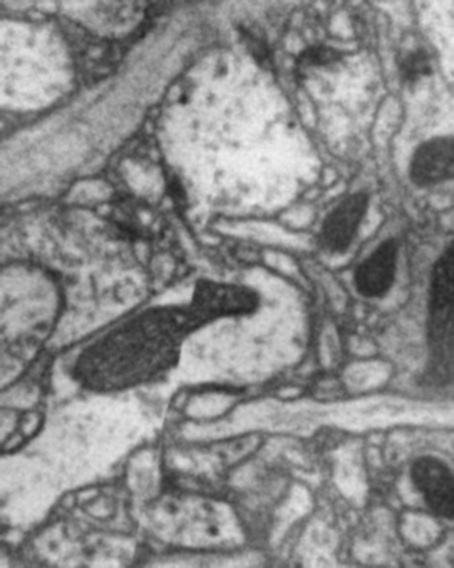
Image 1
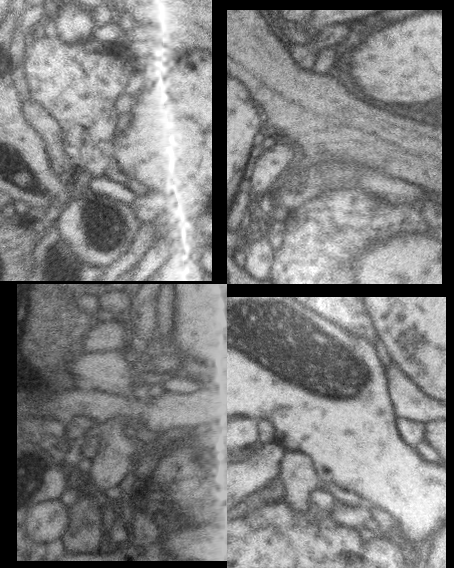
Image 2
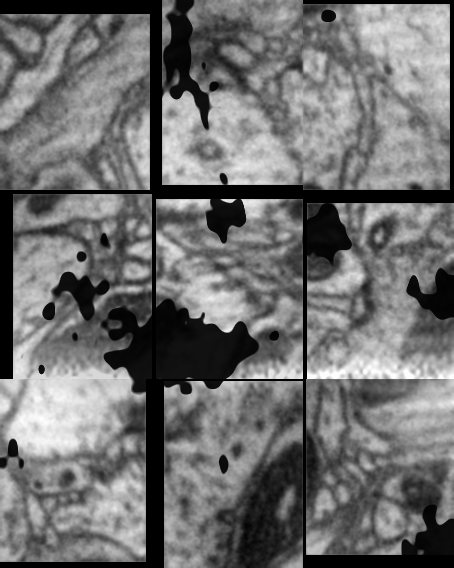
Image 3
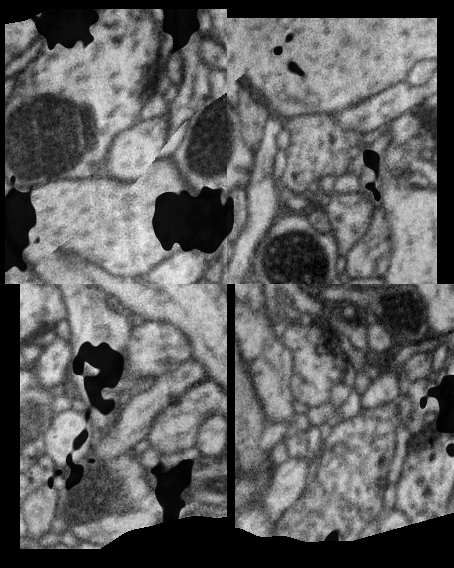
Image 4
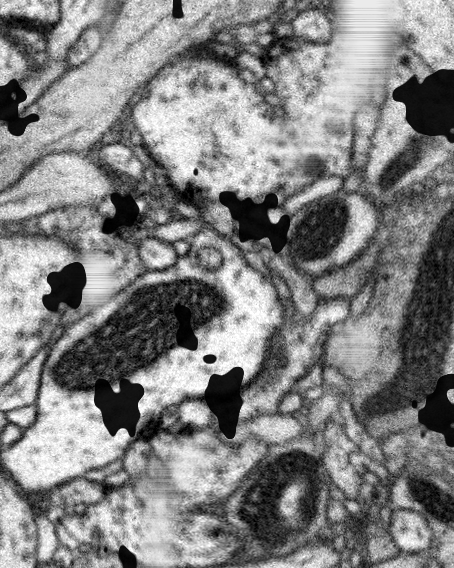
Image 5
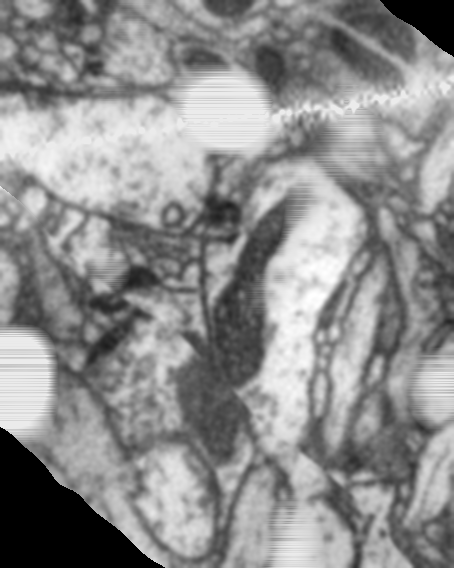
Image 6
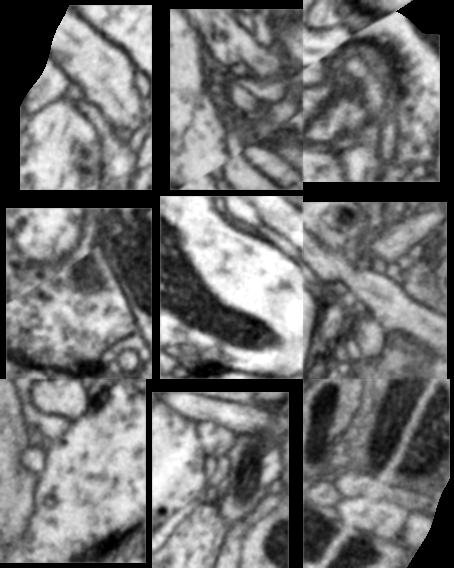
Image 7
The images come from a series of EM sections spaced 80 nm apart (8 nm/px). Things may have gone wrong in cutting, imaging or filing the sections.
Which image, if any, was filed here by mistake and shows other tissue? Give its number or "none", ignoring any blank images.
4

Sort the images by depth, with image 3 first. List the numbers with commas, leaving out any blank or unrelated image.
3, 5, 2, 1, 7, 6

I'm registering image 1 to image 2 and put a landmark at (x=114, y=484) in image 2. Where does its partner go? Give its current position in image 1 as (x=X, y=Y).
(x=346, y=496)

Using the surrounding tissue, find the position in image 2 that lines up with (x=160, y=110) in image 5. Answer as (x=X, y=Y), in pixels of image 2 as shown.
(x=235, y=121)

